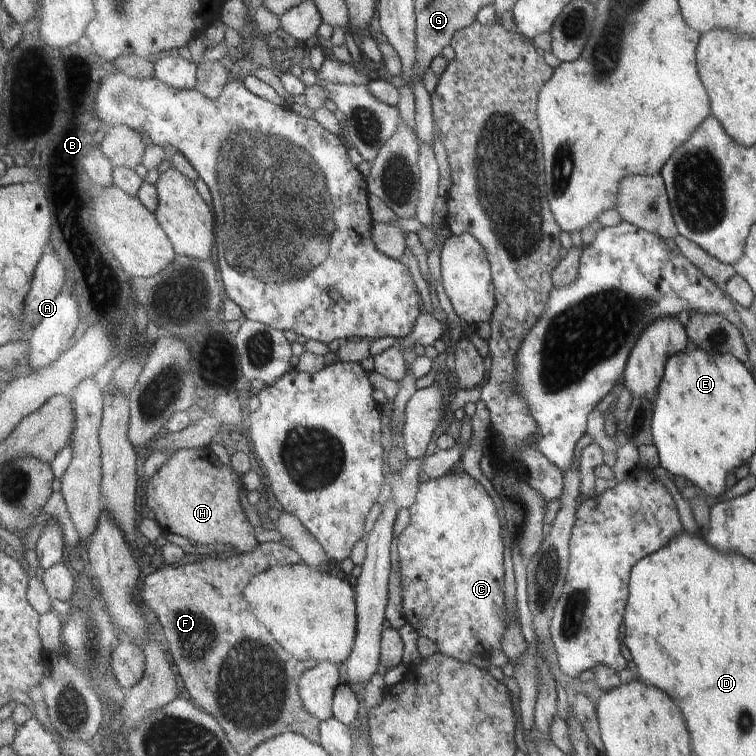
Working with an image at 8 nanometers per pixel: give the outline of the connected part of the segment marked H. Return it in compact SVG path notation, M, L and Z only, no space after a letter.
M213 447L181 449L172 453L167 464L153 478L148 479L147 505L165 532L184 536L195 545L231 544L241 553L251 552L259 542L255 538L255 528L247 520L239 502L239 488L244 489L239 480L240 475L235 474L231 468L223 466L219 459L215 458Z

